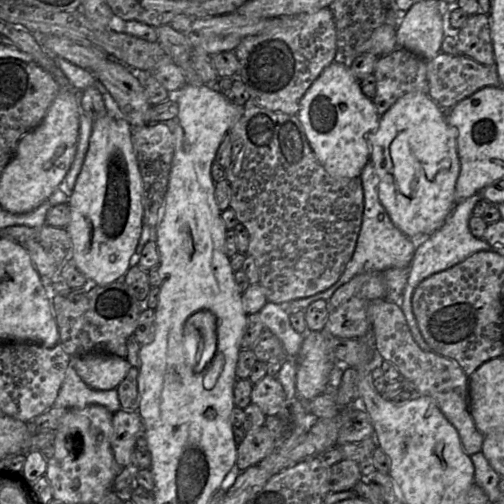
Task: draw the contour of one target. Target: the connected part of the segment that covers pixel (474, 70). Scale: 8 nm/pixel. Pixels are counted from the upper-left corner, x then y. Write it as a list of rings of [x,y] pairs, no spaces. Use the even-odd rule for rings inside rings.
[[[440,52],[427,61],[429,97],[443,110],[450,110],[458,102],[486,86],[501,86],[496,65],[484,65],[465,55]]]

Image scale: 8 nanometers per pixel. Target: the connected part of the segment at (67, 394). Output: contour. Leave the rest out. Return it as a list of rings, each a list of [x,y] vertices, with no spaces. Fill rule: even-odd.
[[[69,363],[53,407],[82,409],[90,405],[103,406],[112,413],[122,409],[116,389],[95,390],[89,387]]]

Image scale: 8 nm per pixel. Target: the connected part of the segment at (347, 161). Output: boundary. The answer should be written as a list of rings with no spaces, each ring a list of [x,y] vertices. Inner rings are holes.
[[[334,60],[308,88],[297,113],[309,144],[324,169],[333,177],[356,178],[370,161],[371,138],[380,116],[373,101],[361,90],[349,64]]]

